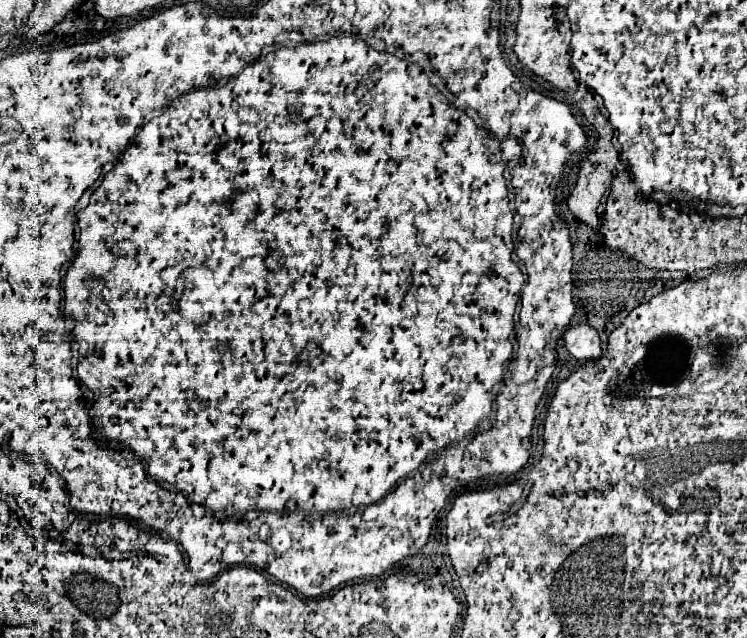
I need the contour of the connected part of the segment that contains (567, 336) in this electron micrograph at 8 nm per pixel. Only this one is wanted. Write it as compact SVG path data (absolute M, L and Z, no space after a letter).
M574 325L562 335L566 351L578 361L592 361L602 355L600 337L590 325Z

